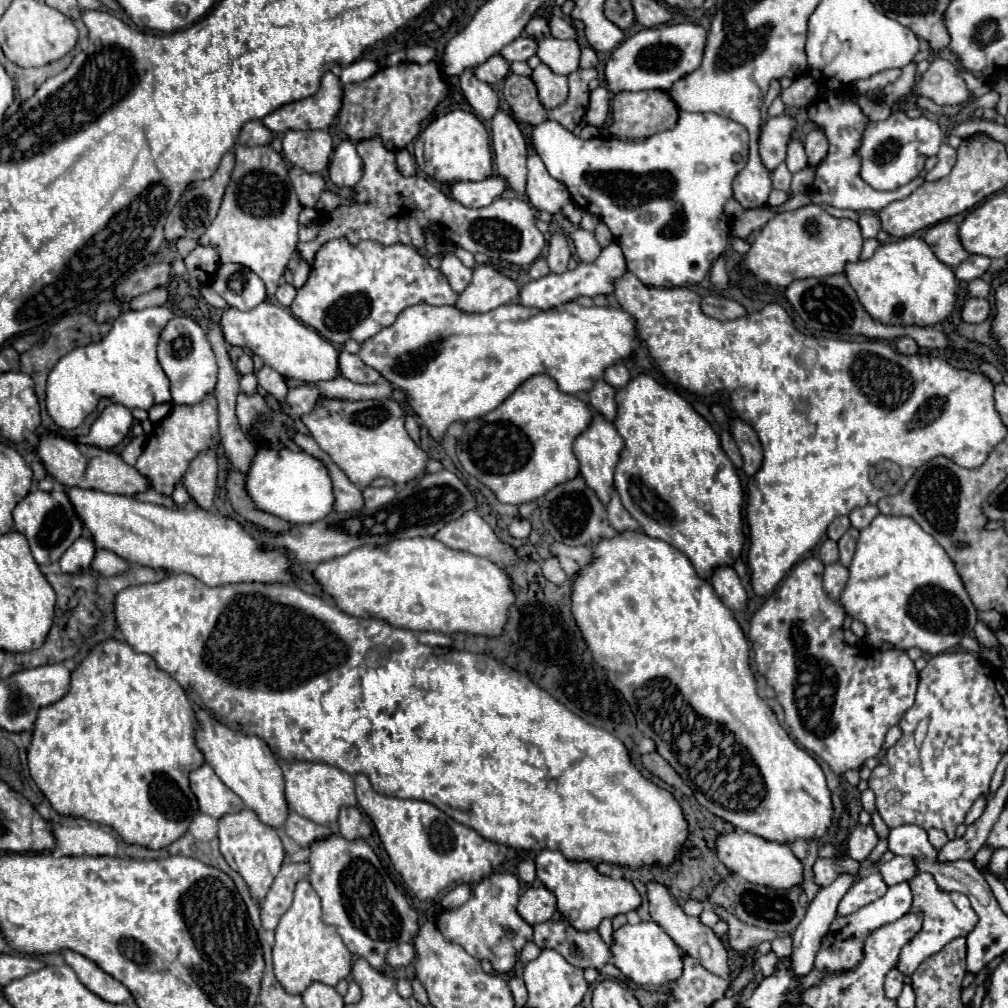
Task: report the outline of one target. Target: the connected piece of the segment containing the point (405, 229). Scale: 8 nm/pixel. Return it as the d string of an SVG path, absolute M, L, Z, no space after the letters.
M380 138L362 140L356 144L356 148L364 162L362 180L354 186L356 204L338 206L326 214L326 220L322 218L322 230L316 240L298 242L298 250L304 260L312 262L314 254L324 242L340 236L352 244L360 240L376 240L380 244L404 242L414 248L422 248L428 232L440 234L448 242L454 242L472 254L490 254L490 250L498 252L498 258L516 266L530 266L542 256L546 248L544 234L536 228L534 212L522 198L498 198L486 208L466 208L460 202L444 196L436 186L420 176L400 176L396 170L394 152L386 150Z

